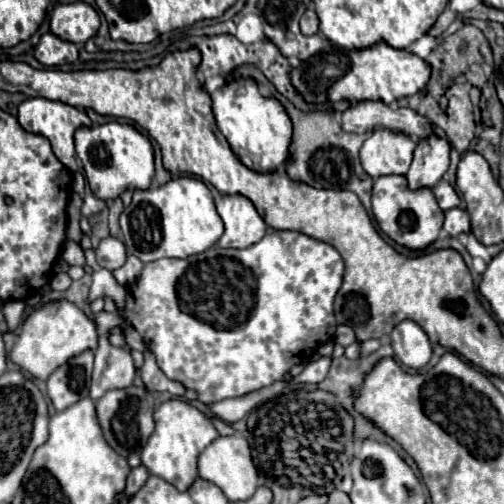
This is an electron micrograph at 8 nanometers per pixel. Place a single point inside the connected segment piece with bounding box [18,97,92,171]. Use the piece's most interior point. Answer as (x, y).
(58, 122)

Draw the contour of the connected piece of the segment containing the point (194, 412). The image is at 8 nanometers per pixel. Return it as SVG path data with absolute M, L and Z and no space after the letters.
M180 399L162 403L154 411L154 421L156 421L156 429L142 451L142 465L152 475L158 475L168 483L172 483L178 491L186 491L198 477L196 473L198 455L218 437L218 431L214 429L212 421L204 413L200 413L196 407Z

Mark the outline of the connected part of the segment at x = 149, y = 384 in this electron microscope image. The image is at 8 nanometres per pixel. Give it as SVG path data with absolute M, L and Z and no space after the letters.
M148 349L144 351L144 365L146 365L146 367L140 369L140 375L142 375L142 381L144 381L144 385L146 385L148 391L168 391L168 393L172 393L174 397L182 397L182 395L184 395L186 389L184 389L180 383L170 381L170 379L156 367L156 359L154 359L154 355L152 355Z

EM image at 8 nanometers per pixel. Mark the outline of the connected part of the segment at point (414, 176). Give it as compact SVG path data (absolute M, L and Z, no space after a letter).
M432 135L428 139L418 141L414 151L414 161L410 171L406 173L410 189L432 189L450 165L450 145L448 141Z

